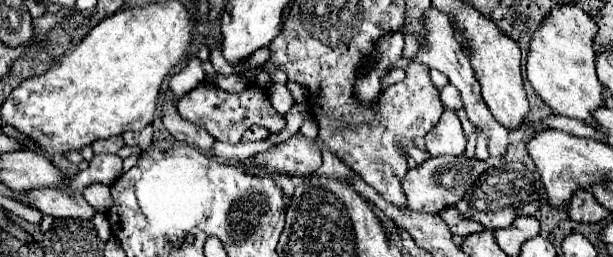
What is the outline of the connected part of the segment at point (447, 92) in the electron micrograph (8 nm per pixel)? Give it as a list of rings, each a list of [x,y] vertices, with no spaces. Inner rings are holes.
[[[446,84],[444,88],[440,88],[440,100],[446,108],[462,108],[460,94],[456,92],[456,88],[452,84]]]

